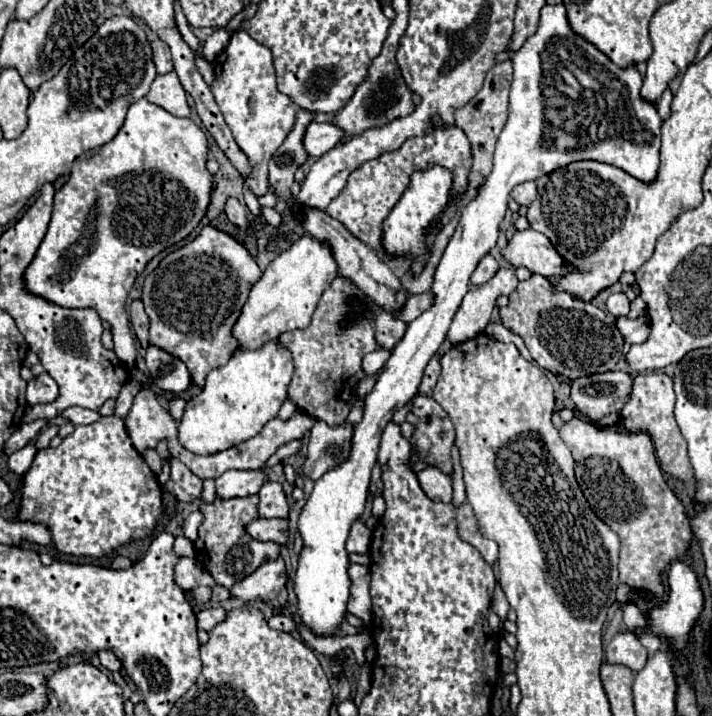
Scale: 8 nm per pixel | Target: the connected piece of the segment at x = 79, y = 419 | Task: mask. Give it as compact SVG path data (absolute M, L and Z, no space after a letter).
M70 407L62 415L66 419L70 419L74 425L88 425L88 423L94 423L94 421L100 419L100 413L90 411L90 409L84 409L84 407Z

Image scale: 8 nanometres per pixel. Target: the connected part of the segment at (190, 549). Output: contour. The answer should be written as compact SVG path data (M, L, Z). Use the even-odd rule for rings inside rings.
M176 537L174 551L176 551L178 557L194 557L194 545L192 545L192 541L186 539L186 537Z

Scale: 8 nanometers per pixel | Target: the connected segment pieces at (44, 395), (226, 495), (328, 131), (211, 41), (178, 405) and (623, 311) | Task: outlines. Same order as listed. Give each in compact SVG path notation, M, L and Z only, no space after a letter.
M42 373L42 375L38 375L36 379L32 379L28 383L26 401L30 405L34 405L34 403L50 403L56 397L58 397L58 385L48 373Z
M226 471L216 479L216 497L218 499L232 499L232 497L248 497L256 495L264 485L266 475L264 471Z
M308 123L304 131L304 149L310 157L322 157L334 145L338 145L342 131L332 123Z
M224 29L214 31L214 33L206 39L206 43L204 43L204 47L202 47L204 59L206 59L206 61L214 61L216 55L228 45L228 41L230 41L230 33L228 33L228 31L224 31Z
M174 397L168 401L168 413L174 417L174 419L180 419L182 413L184 413L184 407L186 407L186 401L182 397Z
M612 293L606 301L606 307L608 311L614 315L614 317L620 317L620 315L628 315L628 309L630 309L630 301L624 293Z

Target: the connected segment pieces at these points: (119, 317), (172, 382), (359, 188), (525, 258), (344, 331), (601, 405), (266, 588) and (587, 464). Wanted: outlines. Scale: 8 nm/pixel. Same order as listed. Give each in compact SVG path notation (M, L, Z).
M146 99L132 103L116 137L94 155L78 157L70 179L56 191L52 219L32 263L24 271L24 287L58 307L90 307L98 311L100 319L112 325L114 353L124 363L134 363L136 345L126 315L128 291L154 255L190 235L204 217L214 187L212 175L206 171L206 155L206 133L192 119L174 117Z
M148 345L146 365L148 365L148 371L150 371L154 383L160 389L170 391L174 395L188 389L190 373L188 373L186 365L180 359L176 359L174 355L166 353L164 349L160 349L156 345Z
M434 119L428 135L406 139L396 151L388 151L376 159L370 159L368 163L362 163L356 171L352 171L352 175L348 177L346 189L340 191L340 195L336 199L332 199L332 203L326 207L326 213L332 219L340 221L356 239L360 239L362 243L366 243L368 247L372 247L374 251L384 255L386 259L404 261L406 257L390 257L384 251L382 223L388 217L388 213L392 211L392 207L398 203L400 195L406 191L412 173L424 171L434 165L440 165L440 167L446 167L448 171L452 171L454 179L452 179L450 205L454 205L456 197L460 197L468 185L468 173L472 169L472 147L470 147L464 131L460 131L456 125L444 127L440 123L440 119Z
M532 229L516 231L502 255L512 267L526 267L532 273L540 273L544 277L562 277L568 271L576 271L576 267L560 259L560 253L556 247L552 247L546 235Z
M336 277L322 293L322 299L312 315L312 323L306 329L282 333L278 339L280 345L292 353L294 363L294 377L288 387L288 399L294 401L300 411L328 423L330 427L344 423L350 409L358 401L364 401L364 397L360 397L356 391L358 383L368 377L362 369L362 359L366 353L380 349L374 337L374 311L356 311L352 299L362 299L370 305L370 301L350 279Z
M606 371L574 379L570 385L570 399L576 409L590 421L598 421L612 411L620 411L628 401L632 389L632 375L624 371Z
M282 557L274 559L274 561L268 561L264 565L260 565L252 575L244 577L240 583L236 583L230 593L232 597L236 599L242 599L242 601L272 601L282 585L286 585L288 581L288 575L286 575L286 563Z
M574 417L572 421L564 423L560 429L562 441L572 451L572 457L576 461L576 479L580 489L584 491L592 511L612 527L612 531L618 533L622 549L620 549L620 581L628 583L634 589L646 589L652 591L656 597L664 595L664 583L660 579L662 571L676 559L680 559L686 553L686 547L692 539L690 523L684 515L684 507L678 501L678 497L672 493L672 489L666 485L664 475L660 471L660 465L654 455L654 445L646 433L618 433L618 431L606 431L590 421L583 421Z

